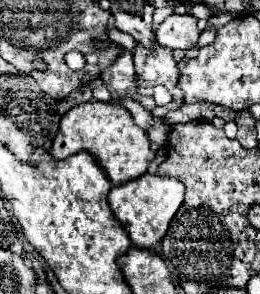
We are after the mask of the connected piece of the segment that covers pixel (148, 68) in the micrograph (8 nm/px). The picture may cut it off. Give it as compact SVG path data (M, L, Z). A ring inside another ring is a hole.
M136 42L134 46L134 64L136 64L136 82L138 86L166 86L174 100L182 100L182 90L178 88L178 66L168 48L156 44L144 48Z

